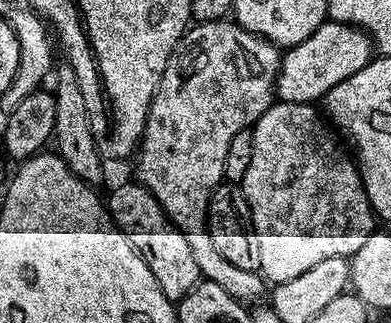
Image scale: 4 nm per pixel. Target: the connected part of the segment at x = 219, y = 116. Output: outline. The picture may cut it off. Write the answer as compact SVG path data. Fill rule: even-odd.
M227 18L207 24L195 23L182 35L174 53L170 55L168 66L160 78L160 86L150 103L146 129L136 153L137 183L153 194L156 202L160 202L160 206L166 211L167 218L186 235L201 279L216 282L216 286L228 290L234 300L246 306L261 301L267 295L267 281L259 273L232 266L232 262L228 262L228 258L224 258L224 254L216 250L212 234L208 234L206 215L212 194L218 185L223 183L224 157L228 154L232 138L247 131L270 109L270 105L275 103L279 63L280 52L275 45L244 30L233 19Z

